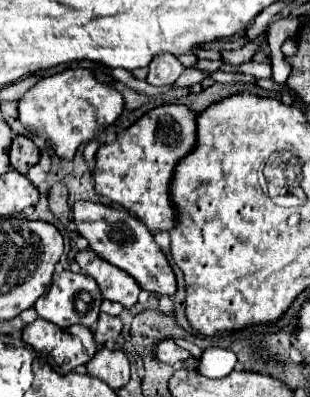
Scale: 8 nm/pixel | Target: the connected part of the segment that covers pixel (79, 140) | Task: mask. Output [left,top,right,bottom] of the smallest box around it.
[18,68,124,160]

